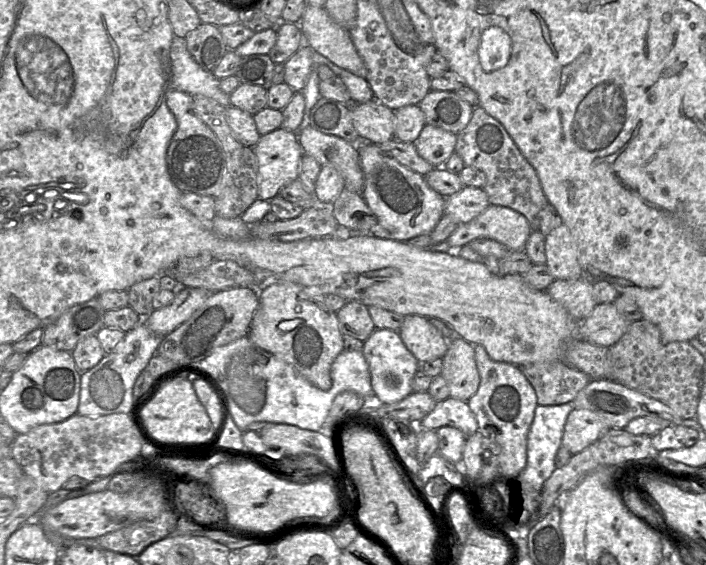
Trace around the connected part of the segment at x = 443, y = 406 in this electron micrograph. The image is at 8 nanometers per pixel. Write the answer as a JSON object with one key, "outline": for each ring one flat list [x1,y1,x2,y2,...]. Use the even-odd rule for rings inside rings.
{"outline":[[452,397,439,401,434,410,420,423,418,429,437,430,443,426,451,426,461,430,466,437,478,431,478,422,467,401]]}

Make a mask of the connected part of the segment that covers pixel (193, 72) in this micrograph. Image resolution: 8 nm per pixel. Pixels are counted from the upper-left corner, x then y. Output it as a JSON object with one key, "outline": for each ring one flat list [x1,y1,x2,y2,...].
{"outline":[[174,36,170,47,172,88,190,95,204,95,224,107,231,105,230,97,220,88,220,80,202,68,187,49,185,38]]}

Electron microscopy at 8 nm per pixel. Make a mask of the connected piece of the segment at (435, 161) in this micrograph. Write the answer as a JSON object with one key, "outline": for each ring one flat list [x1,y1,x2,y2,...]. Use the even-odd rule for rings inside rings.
{"outline":[[426,124,415,140,415,148,424,160,436,167,443,167,455,152,457,135,442,128]]}

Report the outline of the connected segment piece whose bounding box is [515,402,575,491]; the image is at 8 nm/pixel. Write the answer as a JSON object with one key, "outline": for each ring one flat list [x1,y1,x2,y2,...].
{"outline":[[574,403,559,405,538,405,535,410,533,423,527,439,527,464,523,471,515,478,523,489,541,491,545,481,555,471,555,457,562,446,562,438,566,420,571,411,575,409]]}

